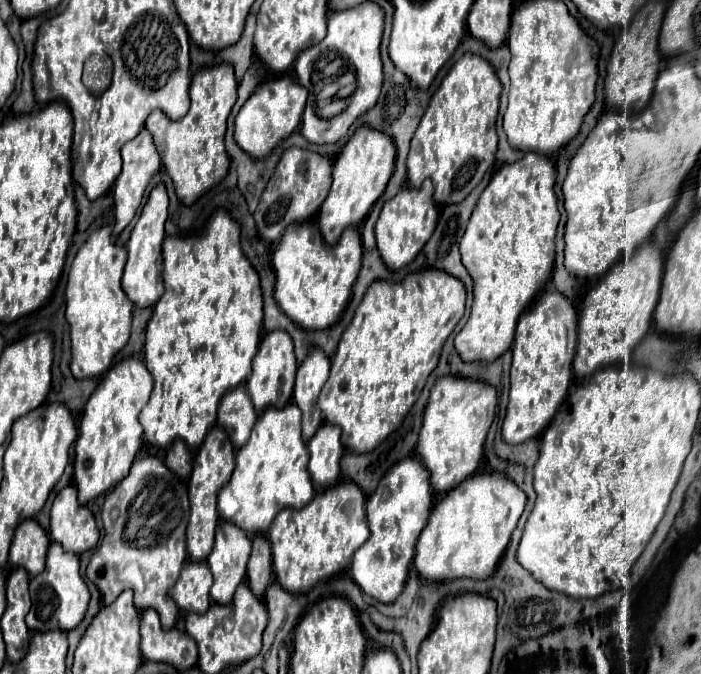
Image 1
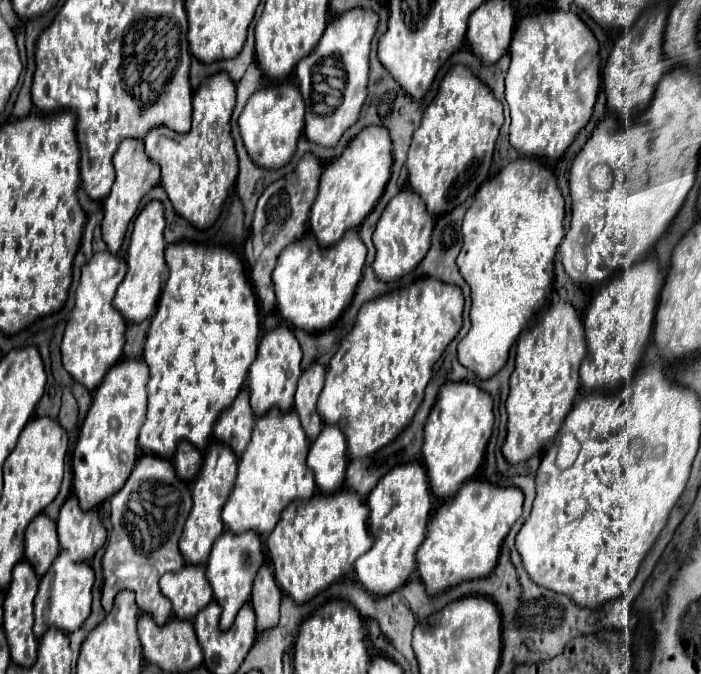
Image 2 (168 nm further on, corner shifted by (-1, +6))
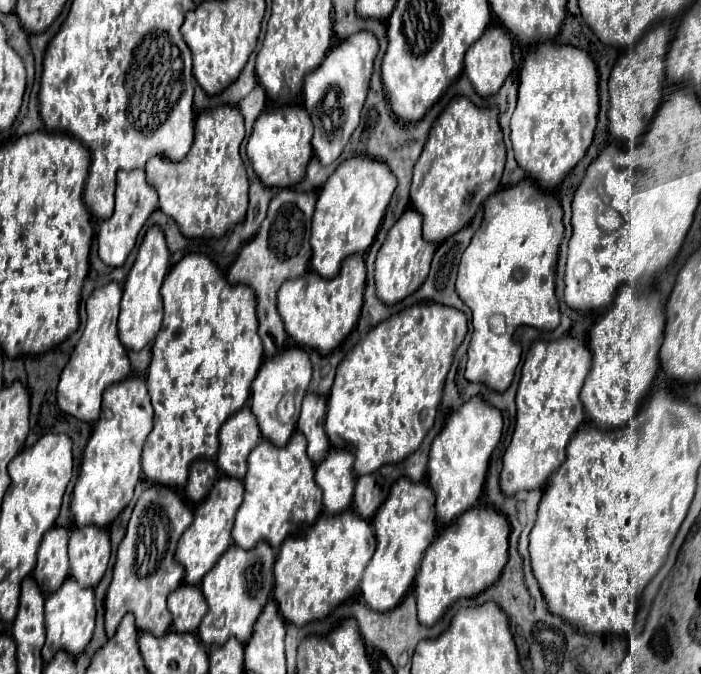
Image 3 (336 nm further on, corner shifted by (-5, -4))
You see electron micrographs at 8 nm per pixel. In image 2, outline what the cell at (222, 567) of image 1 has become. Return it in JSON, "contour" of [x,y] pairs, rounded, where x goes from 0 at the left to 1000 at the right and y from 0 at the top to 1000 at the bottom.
{"contour":[[[322,786],[308,801],[302,822],[300,822],[300,831],[297,831],[297,840],[294,840],[294,861],[302,869],[308,896],[314,896],[314,902],[317,902],[317,914],[314,914],[317,935],[325,935],[334,926],[340,905],[357,890],[362,858],[377,834],[379,834],[379,822],[374,813],[374,801],[359,786],[345,789],[345,792],[334,792],[334,789]]]}

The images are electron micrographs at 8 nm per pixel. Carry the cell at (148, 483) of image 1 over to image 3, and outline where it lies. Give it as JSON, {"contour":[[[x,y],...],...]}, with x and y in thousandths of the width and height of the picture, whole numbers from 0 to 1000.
{"contour":[[[214,718],[197,739],[180,783],[180,795],[168,810],[160,866],[151,881],[151,941],[163,944],[174,914],[188,908],[194,929],[214,941],[237,941],[245,914],[237,902],[237,884],[260,866],[262,840],[251,834],[251,804],[274,777],[274,754],[240,721]]]}

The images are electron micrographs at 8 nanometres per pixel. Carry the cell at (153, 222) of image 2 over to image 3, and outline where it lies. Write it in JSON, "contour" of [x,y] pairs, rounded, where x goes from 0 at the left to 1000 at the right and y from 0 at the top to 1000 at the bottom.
{"contour":[[[214,335],[203,362],[197,383],[177,418],[177,436],[171,448],[171,472],[168,472],[168,493],[171,504],[183,519],[203,519],[208,510],[220,504],[231,484],[231,439],[228,424],[243,398],[243,371],[237,365],[237,353],[228,335]]]}

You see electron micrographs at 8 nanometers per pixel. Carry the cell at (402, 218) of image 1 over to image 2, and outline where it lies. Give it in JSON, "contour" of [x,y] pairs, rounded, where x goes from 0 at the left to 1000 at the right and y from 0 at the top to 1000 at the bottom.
{"contour":[[[571,282],[551,306],[536,341],[534,341],[534,365],[536,383],[531,401],[536,412],[545,418],[559,418],[579,409],[585,401],[599,392],[613,368],[613,350],[619,341],[619,320],[605,309],[605,297],[599,297],[588,282]]]}

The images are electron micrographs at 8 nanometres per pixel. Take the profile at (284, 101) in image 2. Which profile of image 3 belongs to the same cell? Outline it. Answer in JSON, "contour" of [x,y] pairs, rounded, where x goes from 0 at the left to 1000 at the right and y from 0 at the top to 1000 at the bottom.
{"contour":[[[414,154],[385,160],[377,163],[377,169],[371,169],[371,175],[362,181],[357,208],[351,214],[351,228],[377,276],[414,279],[434,264],[437,243],[445,234],[442,208],[445,208],[445,181],[434,157]]]}

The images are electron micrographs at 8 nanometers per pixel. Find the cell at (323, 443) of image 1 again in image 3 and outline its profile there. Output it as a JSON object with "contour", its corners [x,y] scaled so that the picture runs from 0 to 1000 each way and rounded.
{"contour":[[[471,665],[465,680],[451,694],[451,718],[459,724],[465,763],[482,763],[485,757],[496,757],[502,751],[505,709],[502,671]]]}

